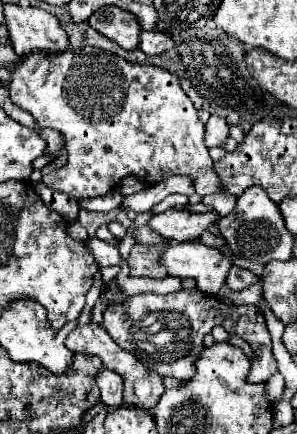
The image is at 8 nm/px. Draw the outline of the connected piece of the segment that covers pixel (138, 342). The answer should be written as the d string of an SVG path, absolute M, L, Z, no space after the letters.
M182 289L178 293L168 293L168 295L156 295L156 293L142 293L142 295L134 295L124 299L122 303L116 305L108 305L104 311L104 321L102 325L106 327L106 331L112 335L112 339L126 351L130 351L132 355L136 355L136 359L142 361L142 365L162 377L176 377L180 381L186 381L194 375L194 361L196 355L200 355L200 351L204 349L202 337L206 333L210 333L210 329L214 325L222 325L230 335L240 335L244 341L248 341L256 353L256 361L252 361L252 371L248 375L248 379L252 379L252 383L262 383L268 381L274 373L276 373L276 359L272 355L272 339L270 333L266 329L266 321L264 317L256 311L254 305L228 305L218 297L212 295L204 295L198 289Z

